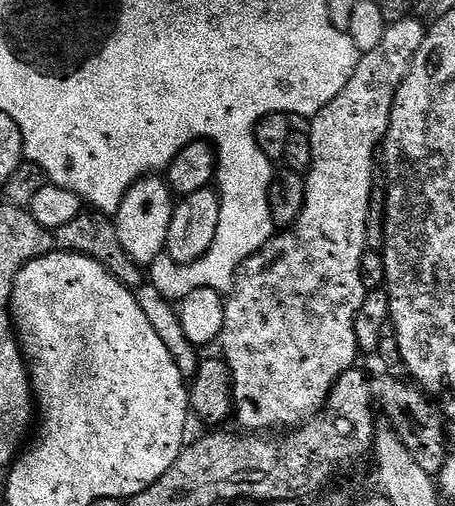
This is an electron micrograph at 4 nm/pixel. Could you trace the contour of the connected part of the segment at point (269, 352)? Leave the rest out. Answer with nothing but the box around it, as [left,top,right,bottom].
[220,17,427,433]

